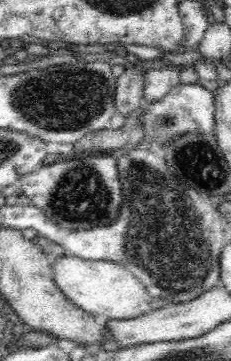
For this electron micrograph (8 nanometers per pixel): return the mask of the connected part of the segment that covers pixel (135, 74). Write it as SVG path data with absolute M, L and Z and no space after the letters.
M141 65L128 69L116 78L115 109L127 116L143 104L143 80L145 70Z

